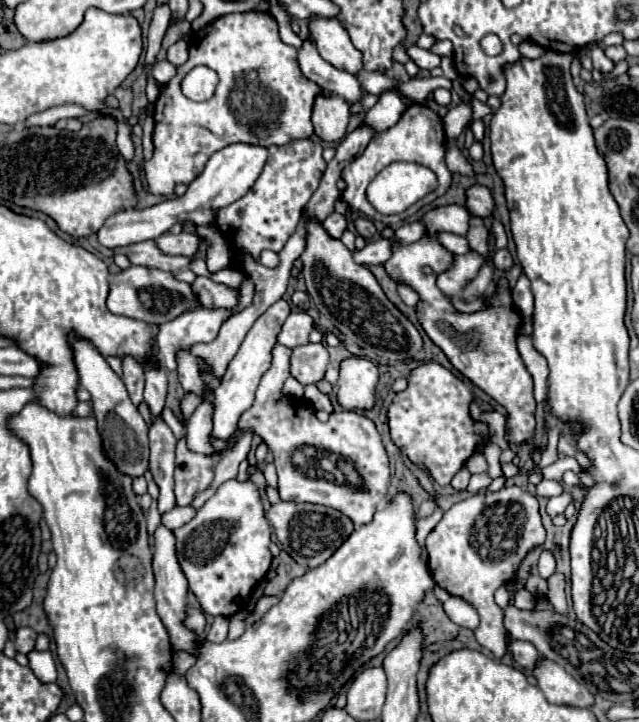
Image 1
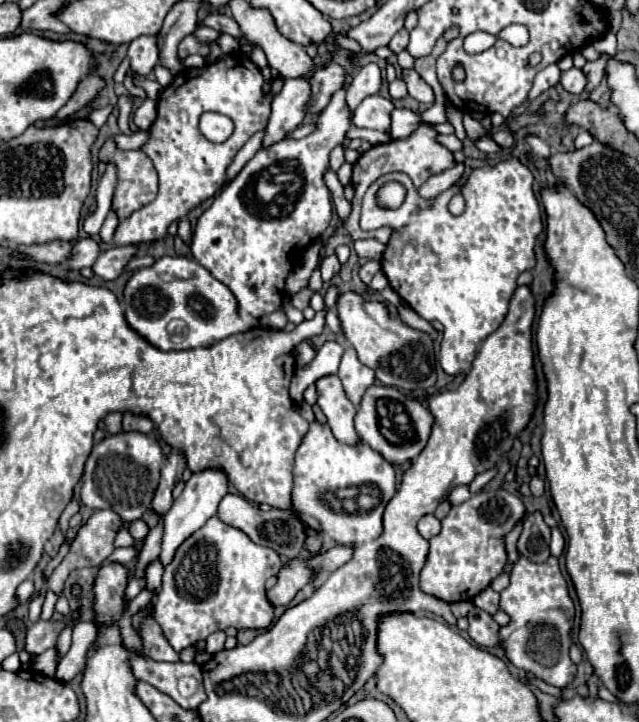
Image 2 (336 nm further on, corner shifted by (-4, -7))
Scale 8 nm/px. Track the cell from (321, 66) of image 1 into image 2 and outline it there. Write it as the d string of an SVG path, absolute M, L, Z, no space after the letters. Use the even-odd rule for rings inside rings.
M373 94L357 106L357 112L353 116L353 124L359 128L373 128L377 132L389 132L391 110L393 110L391 100L379 96L379 94Z

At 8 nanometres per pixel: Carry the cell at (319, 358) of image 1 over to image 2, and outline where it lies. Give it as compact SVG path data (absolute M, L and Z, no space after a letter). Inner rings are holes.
M337 376L319 378L317 392L319 392L317 406L327 416L327 424L331 426L333 436L341 444L357 446L361 442L355 428L353 428L353 418L355 418L357 408L345 396L345 392L341 388L341 380L337 380Z

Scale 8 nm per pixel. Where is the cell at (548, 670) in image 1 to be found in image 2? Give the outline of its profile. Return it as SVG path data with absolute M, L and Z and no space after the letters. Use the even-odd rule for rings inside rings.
M519 554L511 570L511 582L505 590L501 590L499 596L499 610L509 614L509 624L499 628L499 646L505 650L509 662L557 688L573 682L577 666L569 658L569 646L575 606L569 596L567 582L559 570L557 558L549 556L545 562L537 564ZM541 650L549 650L549 656L545 654L543 664Z

